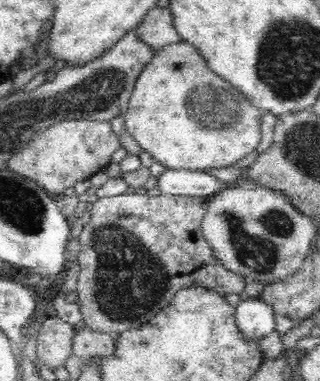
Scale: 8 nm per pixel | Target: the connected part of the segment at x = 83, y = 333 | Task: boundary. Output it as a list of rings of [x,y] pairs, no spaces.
[[[89,326],[74,327],[72,354],[83,362],[89,357],[111,355],[114,350],[114,338],[107,333],[89,330]]]

